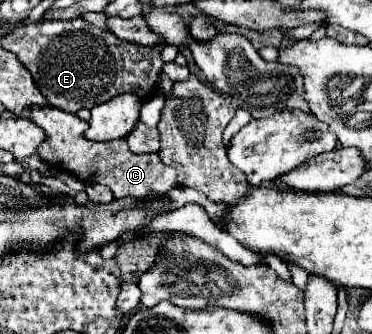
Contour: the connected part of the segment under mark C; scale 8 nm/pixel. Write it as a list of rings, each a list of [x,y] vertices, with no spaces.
[[[34,107],[30,111],[30,119],[44,129],[46,141],[38,147],[40,159],[50,163],[56,169],[68,169],[68,173],[78,173],[80,181],[84,183],[100,183],[112,189],[114,199],[122,197],[136,197],[144,199],[150,191],[156,195],[164,195],[170,189],[180,187],[176,181],[176,171],[166,167],[158,153],[146,153],[136,155],[128,149],[126,139],[114,139],[108,143],[96,143],[88,141],[84,137],[84,131],[88,129],[88,123],[82,121],[78,115],[70,115],[66,111],[60,111],[56,107]]]

